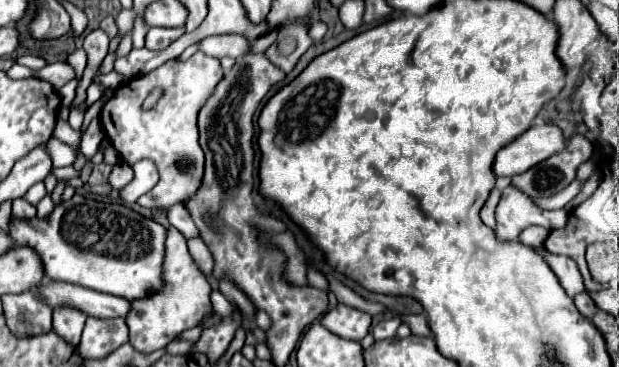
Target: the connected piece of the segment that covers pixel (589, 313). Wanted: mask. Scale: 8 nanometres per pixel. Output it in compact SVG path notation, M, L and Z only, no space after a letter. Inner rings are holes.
M579 293L579 295L575 295L573 297L573 301L575 301L575 305L577 305L577 309L579 309L579 313L581 315L585 315L585 317L589 317L589 319L595 319L595 313L601 313L599 311L599 307L595 305L595 301L591 299L591 295L589 293Z

